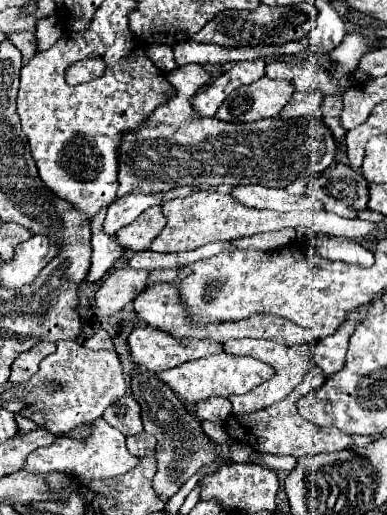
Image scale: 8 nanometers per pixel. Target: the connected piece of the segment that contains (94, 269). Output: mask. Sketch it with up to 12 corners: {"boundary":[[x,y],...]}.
{"boundary":[[109,204],[91,218],[91,268],[85,282],[101,280],[127,252],[101,232]]}

